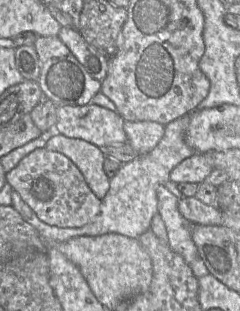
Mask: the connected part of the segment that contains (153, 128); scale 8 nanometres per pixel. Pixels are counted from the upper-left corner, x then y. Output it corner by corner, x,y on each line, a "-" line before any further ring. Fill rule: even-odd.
125,121
127,143
138,155
152,151
164,136
165,127
154,121

